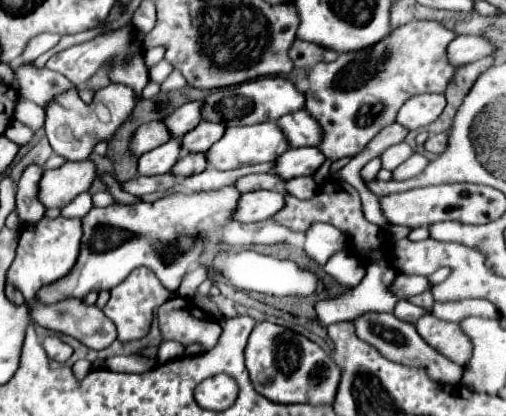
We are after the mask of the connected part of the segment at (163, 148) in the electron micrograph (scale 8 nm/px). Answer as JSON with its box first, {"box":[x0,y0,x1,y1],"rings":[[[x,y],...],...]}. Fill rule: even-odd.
{"box":[138,139,180,175],"rings":[[[172,139],[142,157],[138,157],[138,175],[162,175],[168,173],[180,159],[180,139]]]}

